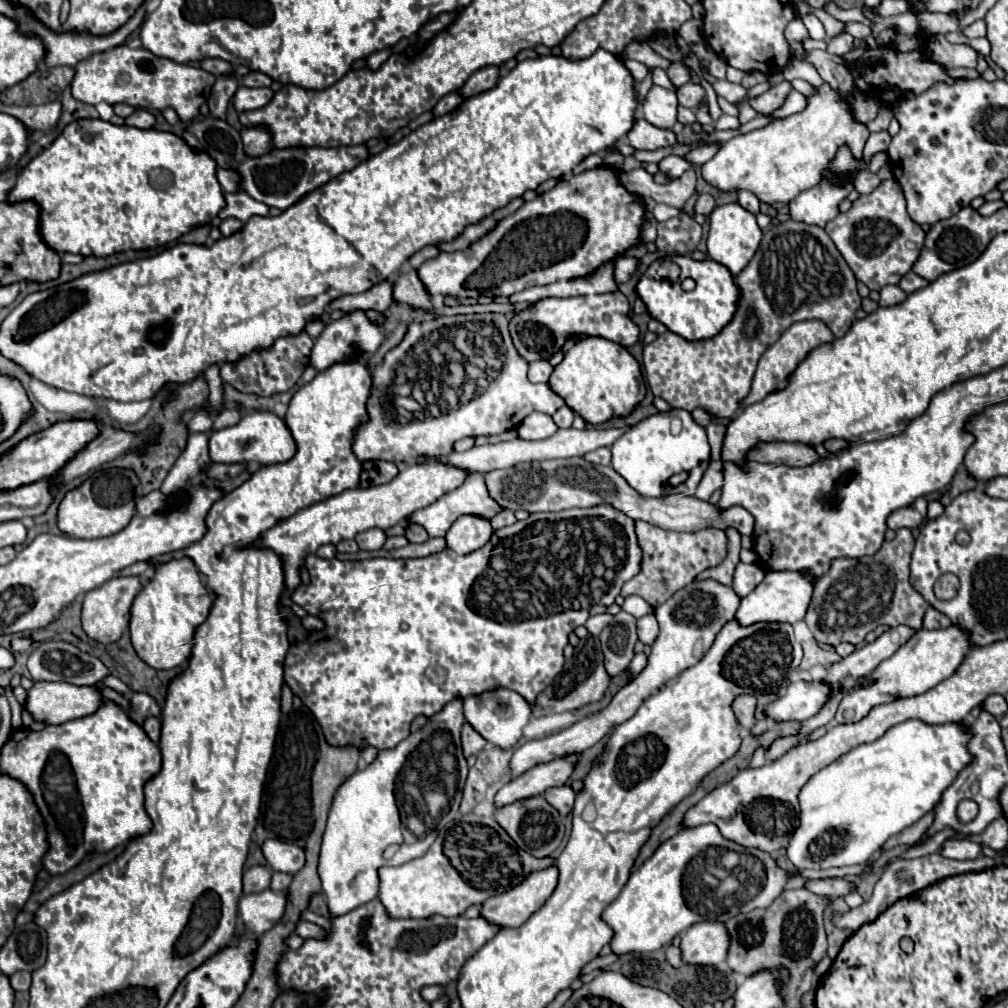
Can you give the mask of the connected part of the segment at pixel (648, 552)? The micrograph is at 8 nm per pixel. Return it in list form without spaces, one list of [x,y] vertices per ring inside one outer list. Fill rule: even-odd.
[[[637,520],[635,534],[639,540],[639,548],[643,552],[641,570],[637,576],[627,580],[627,584],[623,584],[621,596],[627,598],[631,594],[637,594],[645,598],[651,606],[663,604],[679,588],[691,584],[691,580],[701,570],[709,566],[717,566],[727,554],[727,536],[719,528],[703,528],[697,532],[667,532],[667,530],[655,528],[653,524]]]

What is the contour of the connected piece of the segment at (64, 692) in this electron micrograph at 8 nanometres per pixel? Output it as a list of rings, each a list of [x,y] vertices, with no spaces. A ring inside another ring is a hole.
[[[35,682],[27,696],[27,710],[45,724],[63,724],[89,716],[105,702],[95,686],[75,686],[67,682]]]

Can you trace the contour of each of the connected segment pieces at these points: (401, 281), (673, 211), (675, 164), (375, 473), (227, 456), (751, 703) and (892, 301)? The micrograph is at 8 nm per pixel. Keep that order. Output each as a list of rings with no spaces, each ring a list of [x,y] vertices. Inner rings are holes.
[[[403,268],[393,278],[393,300],[409,304],[413,308],[431,310],[429,294],[425,292],[425,288],[423,288],[423,284],[413,268]]]
[[[657,204],[657,206],[653,208],[653,216],[655,216],[659,222],[665,222],[665,220],[669,220],[669,218],[673,218],[673,216],[679,216],[679,214],[683,214],[679,208],[665,206],[665,204]]]
[[[667,156],[667,158],[663,158],[661,162],[659,162],[659,170],[663,172],[663,174],[667,174],[671,180],[675,180],[675,178],[679,178],[685,170],[689,170],[689,162],[687,160],[683,160],[683,158],[679,158],[679,156]]]
[[[369,460],[363,462],[363,472],[361,472],[361,488],[369,488],[369,486],[379,486],[379,484],[387,484],[397,476],[397,464],[385,462],[385,460]]]
[[[249,412],[243,414],[243,418],[235,426],[227,426],[223,430],[217,430],[211,434],[209,440],[209,456],[211,462],[221,464],[251,464],[257,462],[259,466],[279,464],[291,460],[295,456],[295,440],[291,436],[291,430],[287,428],[285,420],[279,418],[273,412]]]
[[[743,694],[743,696],[737,696],[731,704],[739,724],[751,728],[755,724],[755,696],[751,694]]]
[[[885,286],[881,290],[881,300],[879,306],[895,306],[899,302],[903,302],[907,298],[907,294],[899,288],[899,286]]]

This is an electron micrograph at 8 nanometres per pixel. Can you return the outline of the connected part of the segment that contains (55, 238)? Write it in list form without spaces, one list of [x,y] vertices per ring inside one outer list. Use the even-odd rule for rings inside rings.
[[[77,120],[23,168],[9,202],[33,200],[41,206],[41,234],[55,252],[111,256],[131,248],[157,248],[179,240],[195,226],[209,224],[225,206],[215,170],[217,164],[211,156],[195,152],[195,148],[171,132],[115,126],[105,120]]]

